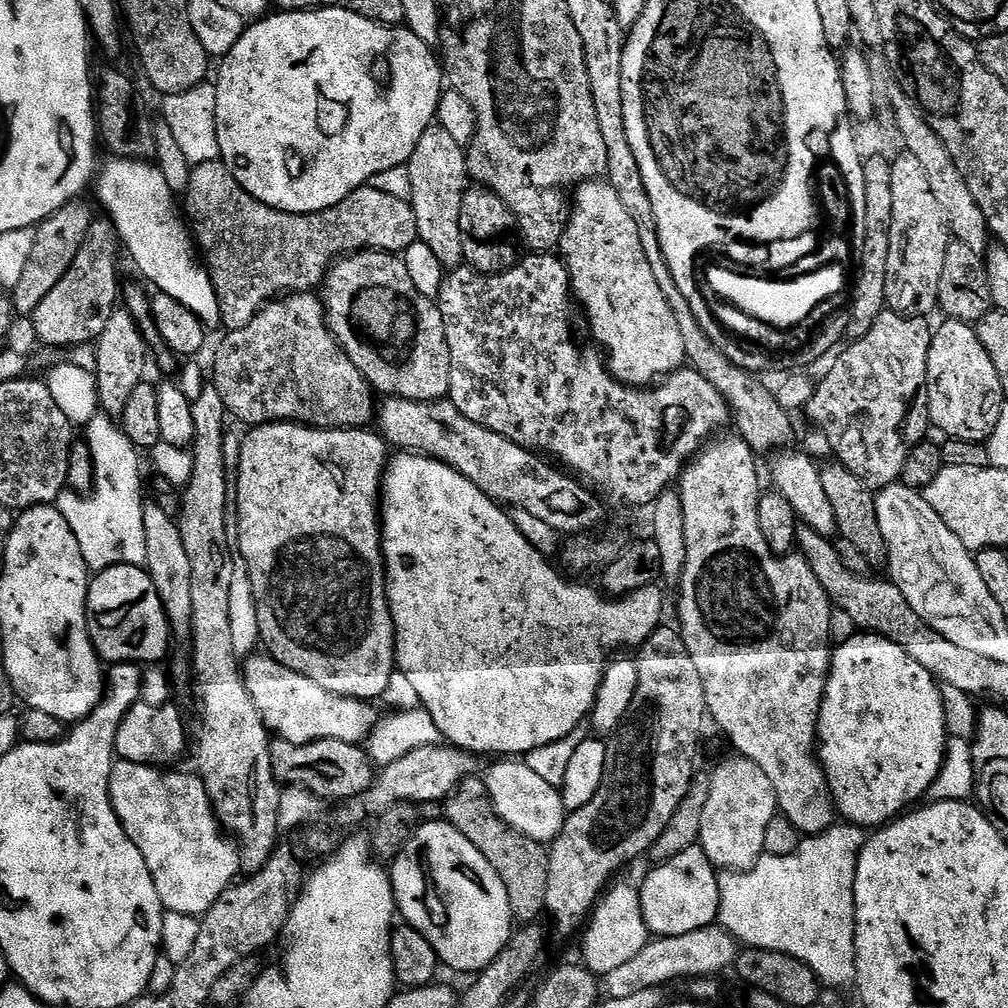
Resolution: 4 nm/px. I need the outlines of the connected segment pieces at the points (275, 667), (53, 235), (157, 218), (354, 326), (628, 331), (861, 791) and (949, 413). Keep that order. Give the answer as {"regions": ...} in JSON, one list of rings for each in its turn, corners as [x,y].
{"regions":[[[[249,655],[243,661],[242,673],[244,686],[269,733],[275,734],[279,739],[291,744],[309,744],[315,740],[337,740],[347,744],[360,744],[367,741],[378,719],[377,713],[372,713],[373,705],[371,703],[322,690],[322,686],[318,686],[318,682],[310,682],[310,678],[282,666],[271,656],[258,655]]],[[[73,201],[61,210],[37,225],[33,249],[30,250],[29,261],[22,270],[21,279],[17,286],[11,289],[13,311],[20,317],[29,317],[38,308],[39,303],[47,294],[54,290],[64,274],[74,262],[74,257],[81,249],[82,242],[88,236],[89,226],[92,225],[94,213],[84,205],[83,201]]],[[[108,158],[104,169],[96,176],[96,196],[100,199],[101,206],[109,212],[107,215],[110,217],[112,227],[116,230],[123,251],[125,248],[132,255],[137,270],[153,284],[153,289],[174,298],[174,302],[182,302],[182,306],[194,312],[205,326],[219,325],[220,307],[214,294],[214,286],[208,277],[208,269],[203,267],[198,259],[189,225],[178,211],[177,197],[170,190],[170,185],[166,183],[162,170],[152,162]]],[[[354,252],[340,257],[324,277],[322,296],[326,301],[328,329],[350,362],[358,366],[360,373],[379,395],[381,392],[381,397],[414,402],[430,402],[447,397],[452,363],[444,337],[442,314],[433,301],[414,290],[414,282],[410,282],[410,274],[406,274],[406,266],[399,255],[390,252]]],[[[603,179],[585,180],[575,192],[576,201],[573,204],[571,201],[564,234],[558,245],[566,261],[573,297],[588,315],[588,324],[592,327],[591,339],[602,349],[612,379],[638,389],[655,385],[661,378],[685,367],[686,357],[678,322],[654,279],[654,270],[650,270],[646,250],[642,250],[642,238],[638,234],[636,220],[630,210],[622,206],[616,190]]],[[[853,634],[851,638],[843,641],[832,653],[832,666],[828,670],[828,681],[824,686],[824,697],[820,702],[820,717],[816,720],[816,739],[818,741],[818,759],[820,767],[824,770],[824,781],[828,784],[828,795],[832,797],[832,802],[837,813],[840,812],[847,823],[861,830],[875,830],[899,817],[909,806],[915,805],[920,795],[927,793],[940,773],[940,768],[944,764],[946,755],[946,725],[944,723],[944,704],[940,698],[940,688],[932,675],[902,646],[894,646],[881,636],[871,634]]],[[[945,319],[944,325],[933,331],[932,341],[930,342],[930,354],[928,355],[928,386],[926,389],[926,400],[928,396],[928,416],[932,419],[932,424],[940,432],[945,432],[945,437],[954,440],[965,440],[971,444],[979,445],[981,442],[987,441],[988,436],[994,430],[994,426],[998,422],[998,414],[1000,413],[1000,405],[1005,403],[1006,393],[1002,390],[1002,382],[998,382],[998,370],[994,370],[994,362],[990,362],[990,354],[986,354],[986,346],[982,346],[982,342],[978,338],[975,327],[971,324],[965,324],[963,320]]]]}

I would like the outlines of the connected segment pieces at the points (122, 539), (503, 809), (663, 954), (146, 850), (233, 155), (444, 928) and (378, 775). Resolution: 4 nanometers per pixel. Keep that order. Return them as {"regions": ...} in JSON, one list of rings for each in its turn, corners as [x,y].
{"regions":[[[[98,414],[83,425],[82,432],[94,462],[92,490],[87,494],[65,490],[54,506],[70,522],[70,530],[82,546],[82,558],[93,573],[123,564],[147,565],[146,526],[142,526],[146,500],[140,497],[141,453],[113,417]]],[[[516,758],[501,759],[486,775],[486,787],[494,810],[514,830],[526,834],[526,838],[547,845],[562,830],[566,809],[561,789],[534,774],[528,763]]],[[[713,926],[690,930],[690,934],[662,936],[649,939],[648,945],[630,962],[603,973],[602,992],[607,998],[627,998],[638,990],[663,989],[671,980],[687,981],[693,977],[715,977],[723,968],[731,969],[736,963],[738,941],[725,928]]],[[[117,759],[112,766],[108,789],[110,790],[112,805],[118,814],[118,822],[122,822],[122,826],[126,830],[130,842],[134,842],[134,846],[138,846],[142,858],[146,858],[146,866],[150,869],[150,878],[154,878],[154,890],[158,890],[158,898],[164,903],[165,909],[169,912],[190,914],[191,916],[200,918],[210,910],[210,906],[214,906],[214,902],[218,902],[220,895],[227,888],[232,887],[234,881],[237,879],[236,872],[239,873],[241,871],[240,853],[237,845],[222,831],[220,821],[216,819],[216,814],[212,811],[212,803],[206,794],[206,788],[204,783],[201,782],[199,775],[191,774],[192,776],[187,776],[184,772],[172,771],[176,770],[161,770],[159,767],[150,764],[135,764],[134,762]]],[[[346,7],[314,8],[307,12],[286,12],[283,10],[265,15],[263,18],[249,23],[245,27],[242,38],[234,42],[234,50],[230,50],[219,61],[220,73],[214,76],[216,85],[216,129],[218,130],[218,150],[220,159],[234,174],[234,178],[258,202],[270,206],[274,210],[293,212],[294,214],[310,214],[325,212],[330,206],[338,206],[342,198],[346,198],[354,190],[365,187],[374,174],[382,174],[382,170],[390,170],[399,164],[407,165],[414,154],[414,146],[418,146],[418,138],[426,129],[434,124],[440,94],[446,84],[441,61],[433,49],[422,38],[418,38],[407,26],[389,26],[375,24],[370,18],[362,18],[362,14],[352,12]]],[[[447,822],[421,823],[420,827],[416,829],[416,833],[406,842],[404,849],[398,853],[395,860],[391,861],[390,875],[392,877],[392,893],[396,896],[396,907],[403,923],[418,931],[423,938],[426,938],[426,941],[430,942],[430,946],[436,951],[439,963],[445,969],[448,967],[453,968],[456,972],[479,974],[486,966],[490,966],[490,962],[494,962],[494,958],[498,958],[500,951],[508,944],[514,931],[514,921],[510,910],[510,900],[506,898],[506,886],[502,886],[502,880],[498,878],[498,874],[494,874],[494,866],[490,866],[490,862],[486,862],[486,858],[482,858],[482,854],[478,854],[478,846],[474,846],[474,842],[470,842],[470,838],[458,834],[458,830],[454,830],[454,826],[450,826]]],[[[422,746],[421,749],[411,750],[397,761],[381,767],[375,773],[371,786],[359,798],[353,798],[343,805],[336,820],[342,827],[360,824],[364,820],[364,812],[368,818],[375,818],[390,806],[403,800],[410,804],[425,804],[426,802],[440,802],[447,799],[449,793],[465,780],[467,776],[477,773],[477,757],[463,749],[451,746]]]]}

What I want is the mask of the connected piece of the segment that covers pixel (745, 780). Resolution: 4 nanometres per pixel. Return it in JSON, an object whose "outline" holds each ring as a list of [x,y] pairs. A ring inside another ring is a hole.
{"outline":[[[739,754],[733,757],[710,772],[698,847],[717,869],[747,870],[764,855],[766,826],[770,826],[770,818],[777,816],[778,809],[770,778],[746,757]]]}

